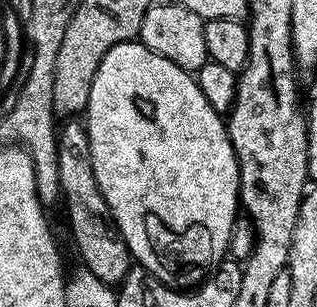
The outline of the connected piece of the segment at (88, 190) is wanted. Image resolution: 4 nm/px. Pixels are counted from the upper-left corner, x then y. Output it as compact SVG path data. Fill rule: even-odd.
M73 119L69 126L60 130L57 138L57 170L61 184L61 197L65 201L65 213L69 216L69 229L73 232L73 241L77 244L80 264L91 271L103 283L117 287L124 281L131 268L129 248L117 226L113 223L111 211L97 190L95 171L91 167L89 134L80 120Z

